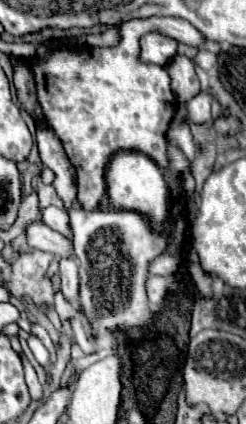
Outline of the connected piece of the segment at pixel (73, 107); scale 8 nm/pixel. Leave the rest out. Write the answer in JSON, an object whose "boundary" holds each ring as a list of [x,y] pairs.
{"boundary":[[[152,16],[152,18],[144,18],[144,20],[136,20],[136,18],[132,18],[132,20],[134,20],[134,22],[122,22],[120,26],[116,26],[116,28],[118,28],[118,34],[120,34],[120,42],[118,42],[116,46],[108,46],[108,48],[88,48],[88,50],[80,50],[80,52],[78,52],[78,50],[70,50],[70,48],[58,48],[58,50],[52,50],[52,52],[48,54],[48,58],[46,58],[46,56],[44,56],[44,58],[36,56],[34,60],[28,62],[28,68],[30,68],[30,72],[32,72],[32,76],[34,76],[34,82],[36,82],[36,94],[38,94],[38,102],[40,102],[42,114],[44,114],[44,118],[46,118],[46,126],[60,138],[60,142],[62,142],[62,146],[64,146],[64,152],[66,152],[68,160],[72,162],[72,166],[74,166],[74,170],[76,170],[78,200],[80,200],[80,204],[84,206],[84,210],[94,210],[94,208],[98,206],[100,198],[104,196],[104,192],[106,192],[106,182],[104,182],[106,162],[108,162],[118,150],[136,150],[136,152],[142,152],[142,154],[150,156],[158,166],[168,168],[168,158],[166,158],[166,130],[168,130],[170,122],[174,120],[174,114],[176,114],[176,110],[178,110],[178,100],[176,100],[171,89],[168,70],[166,70],[164,66],[142,64],[142,62],[140,62],[140,38],[142,38],[144,34],[148,34],[148,32],[160,32],[160,34],[164,34],[164,36],[176,38],[178,42],[190,44],[190,46],[200,46],[200,44],[204,42],[204,36],[202,36],[190,22],[180,20],[180,18]]]}

